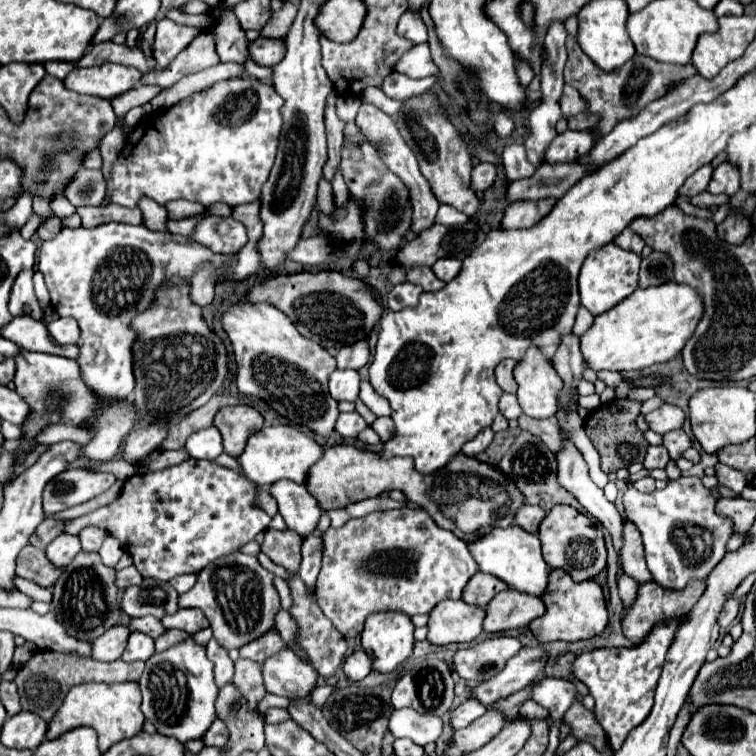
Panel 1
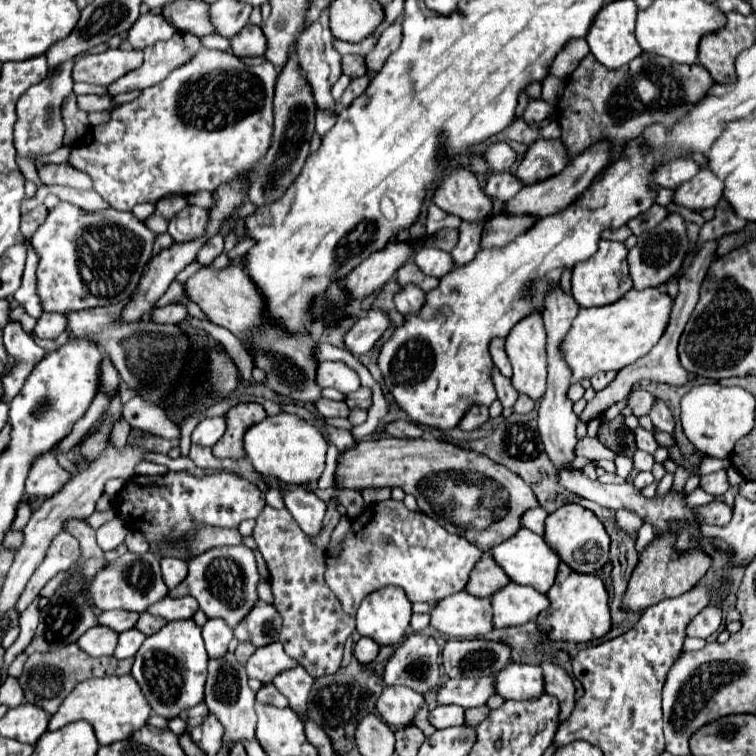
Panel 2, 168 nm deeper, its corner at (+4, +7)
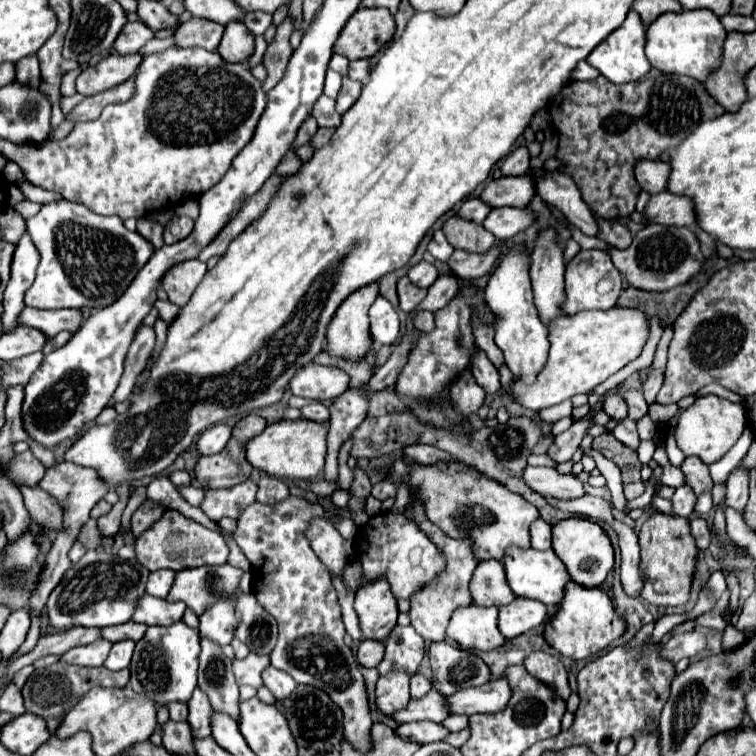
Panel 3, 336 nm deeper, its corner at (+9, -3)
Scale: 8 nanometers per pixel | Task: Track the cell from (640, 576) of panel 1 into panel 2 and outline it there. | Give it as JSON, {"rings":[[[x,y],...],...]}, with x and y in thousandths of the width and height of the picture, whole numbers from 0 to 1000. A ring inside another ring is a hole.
{"rings":[[[817,675],[815,677],[815,690],[820,693],[820,698],[833,706],[833,704],[844,704],[844,698],[849,696],[847,685],[839,680],[839,677],[831,677],[831,675]]]}

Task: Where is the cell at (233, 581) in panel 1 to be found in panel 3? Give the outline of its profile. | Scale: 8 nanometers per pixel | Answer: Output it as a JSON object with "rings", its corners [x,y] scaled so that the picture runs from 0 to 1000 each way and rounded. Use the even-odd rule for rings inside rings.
{"rings":[[[306,746],[266,749],[234,757],[221,796],[245,796],[261,815],[290,794],[313,791],[321,754]]]}

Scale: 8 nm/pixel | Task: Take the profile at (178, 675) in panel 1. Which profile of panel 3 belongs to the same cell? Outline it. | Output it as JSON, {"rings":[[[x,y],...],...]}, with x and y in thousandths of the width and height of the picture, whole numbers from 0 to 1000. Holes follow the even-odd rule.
{"rings":[[[231,823],[226,828],[200,828],[194,839],[181,849],[176,873],[171,878],[173,899],[171,907],[181,918],[192,918],[205,926],[208,934],[224,934],[226,929],[247,931],[261,907],[263,886],[263,836],[250,831],[245,823]]]}

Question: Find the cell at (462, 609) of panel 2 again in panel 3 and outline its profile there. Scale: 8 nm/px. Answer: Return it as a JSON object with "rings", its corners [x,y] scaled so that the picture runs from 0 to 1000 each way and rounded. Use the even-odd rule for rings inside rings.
{"rings":[[[657,802],[604,804],[591,828],[591,844],[612,860],[652,860],[668,849],[657,833]]]}

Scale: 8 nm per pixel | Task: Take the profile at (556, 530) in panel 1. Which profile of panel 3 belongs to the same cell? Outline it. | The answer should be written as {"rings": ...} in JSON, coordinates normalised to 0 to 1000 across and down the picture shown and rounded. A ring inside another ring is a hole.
{"rings":[[[758,683],[745,690],[737,690],[731,696],[731,728],[747,746],[755,767],[776,778],[790,778],[803,765],[806,754],[813,746],[811,722],[803,706],[795,701],[795,696],[787,688],[779,688],[779,685]]]}

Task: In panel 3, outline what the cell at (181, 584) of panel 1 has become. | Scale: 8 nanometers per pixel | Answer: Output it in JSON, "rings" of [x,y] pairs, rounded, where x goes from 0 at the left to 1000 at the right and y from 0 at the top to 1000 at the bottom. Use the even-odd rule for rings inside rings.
{"rings":[[[205,754],[194,770],[194,786],[208,788],[208,791],[218,791],[229,775],[231,767],[231,757],[229,754]]]}

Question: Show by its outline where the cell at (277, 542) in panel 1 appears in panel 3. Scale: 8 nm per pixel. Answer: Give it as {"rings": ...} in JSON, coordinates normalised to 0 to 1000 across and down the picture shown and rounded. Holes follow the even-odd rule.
{"rings":[[[385,656],[374,664],[366,664],[364,669],[351,669],[337,664],[337,669],[329,669],[313,688],[313,701],[308,704],[311,717],[316,725],[324,730],[329,743],[335,746],[335,786],[340,796],[366,820],[369,828],[369,847],[364,860],[358,862],[358,878],[382,894],[390,897],[393,905],[409,905],[417,910],[430,913],[438,918],[440,929],[448,931],[454,939],[454,958],[456,958],[456,979],[475,995],[485,997],[493,992],[493,979],[491,979],[491,944],[488,944],[488,929],[485,929],[485,913],[478,889],[472,886],[472,873],[467,862],[456,854],[454,841],[456,841],[456,828],[451,823],[451,807],[446,799],[446,786],[438,772],[438,759],[422,738],[417,738],[401,701],[406,698],[406,685],[414,683],[430,683],[438,690],[448,688],[443,675],[433,675],[425,667],[409,667],[401,659]]]}

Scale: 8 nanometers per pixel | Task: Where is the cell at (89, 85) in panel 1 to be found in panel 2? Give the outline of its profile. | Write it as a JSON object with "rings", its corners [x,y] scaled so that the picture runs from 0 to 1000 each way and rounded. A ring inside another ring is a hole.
{"rings":[[[140,66],[135,71],[119,71],[106,77],[98,85],[95,103],[98,108],[119,108],[143,114],[151,106],[161,103],[172,93],[180,93],[188,85],[188,69],[180,66]]]}

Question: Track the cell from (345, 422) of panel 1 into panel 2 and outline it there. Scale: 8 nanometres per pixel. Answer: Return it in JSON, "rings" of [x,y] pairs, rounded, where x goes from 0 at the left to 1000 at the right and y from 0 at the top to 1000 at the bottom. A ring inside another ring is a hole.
{"rings":[[[423,526],[415,532],[415,540],[431,553],[442,553],[442,550],[450,550],[450,553],[460,553],[460,537],[455,532],[442,532],[442,529],[431,529],[431,526]]]}

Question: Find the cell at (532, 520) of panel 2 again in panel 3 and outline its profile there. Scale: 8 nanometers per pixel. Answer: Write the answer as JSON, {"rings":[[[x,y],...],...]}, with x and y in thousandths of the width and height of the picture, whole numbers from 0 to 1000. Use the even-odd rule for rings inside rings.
{"rings":[[[716,685],[702,693],[702,722],[710,728],[729,725],[729,693],[718,690]]]}

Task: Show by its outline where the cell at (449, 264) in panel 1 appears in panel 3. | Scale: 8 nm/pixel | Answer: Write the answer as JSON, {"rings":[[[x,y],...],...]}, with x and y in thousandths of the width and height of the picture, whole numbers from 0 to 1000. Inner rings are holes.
{"rings":[[[557,344],[554,349],[549,349],[549,352],[541,354],[538,365],[541,365],[544,373],[549,373],[552,378],[557,378],[557,381],[567,381],[567,378],[575,373],[575,368],[581,365],[581,360],[578,360],[578,354],[575,354],[573,349]]]}

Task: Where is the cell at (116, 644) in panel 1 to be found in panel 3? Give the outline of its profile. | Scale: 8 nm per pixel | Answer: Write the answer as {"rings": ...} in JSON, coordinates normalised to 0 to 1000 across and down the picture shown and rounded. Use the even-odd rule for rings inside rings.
{"rings":[[[131,847],[131,849],[120,849],[115,854],[99,854],[94,857],[89,865],[81,868],[81,873],[94,876],[94,878],[104,878],[104,881],[134,881],[147,860],[147,849],[144,847]]]}

